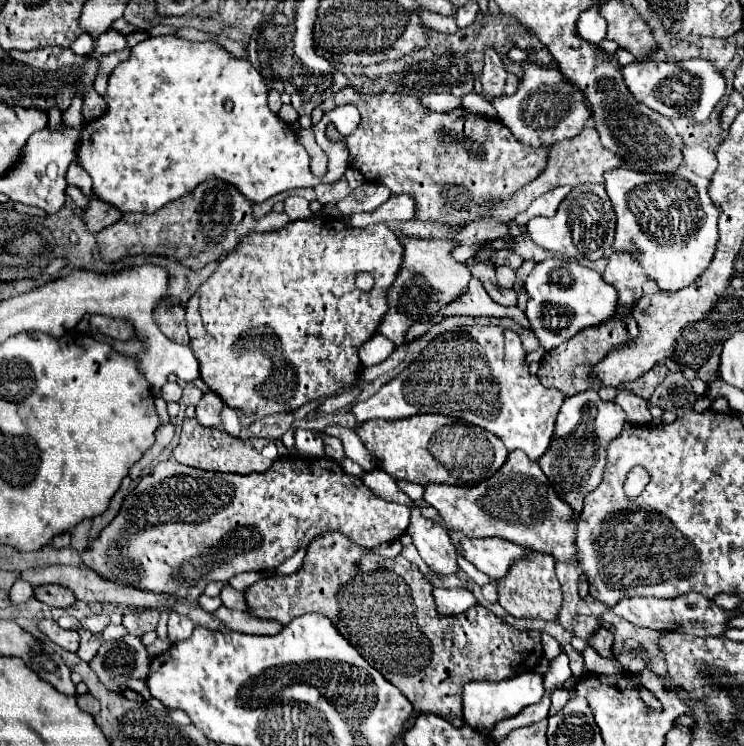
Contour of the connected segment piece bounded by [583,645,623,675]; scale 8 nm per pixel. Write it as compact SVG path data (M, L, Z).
M589 645L583 649L583 659L585 659L585 665L591 667L593 673L611 675L611 671L623 671L623 667L617 663L617 659L605 659L601 655L595 655L595 651Z

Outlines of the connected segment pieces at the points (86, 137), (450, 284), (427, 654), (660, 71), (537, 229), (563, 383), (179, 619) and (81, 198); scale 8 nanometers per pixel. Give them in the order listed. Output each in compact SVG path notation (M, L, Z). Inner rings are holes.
M175 35L151 37L135 45L131 57L119 63L111 73L105 91L105 113L81 127L77 163L91 175L93 193L121 213L153 213L165 203L191 193L207 179L221 179L233 185L251 203L261 203L281 191L295 187L335 183L349 167L349 151L343 141L331 141L327 137L327 127L333 125L341 137L347 137L359 125L359 111L353 105L343 105L323 115L313 131L317 145L329 157L329 165L327 175L315 177L309 169L309 155L295 139L291 125L287 125L267 107L267 87L259 71L255 71L247 59L233 57L215 41L193 43ZM225 101L233 103L231 111L225 111Z
M401 235L399 239L403 245L403 261L393 285L387 289L389 311L383 315L377 329L381 335L393 341L403 339L405 331L415 321L425 321L427 315L437 313L437 307L445 307L449 301L459 297L471 279L469 265L457 263L451 255L457 245L453 239L421 239L409 235Z
M329 533L317 537L309 547L303 567L291 575L259 579L245 591L247 613L261 619L275 619L283 625L299 617L301 611L319 611L333 619L339 631L349 643L375 667L381 675L393 683L419 713L443 715L449 723L463 727L461 691L469 681L499 681L523 671L533 671L543 659L541 633L539 631L517 631L501 617L493 615L481 605L471 607L455 617L443 617L437 613L431 595L433 585L423 577L417 565L409 563L403 555L385 559L369 553L367 549L353 545L341 533Z
M705 59L689 61L635 61L623 67L623 79L631 95L647 105L649 109L661 113L663 117L691 117L695 121L705 121L717 101L725 95L725 79L711 63Z
M581 183L563 199L555 217L533 217L527 223L527 235L543 249L567 255L571 259L601 259L613 251L615 211L601 183Z
M621 317L611 319L605 325L595 325L595 327L587 327L583 331L579 331L575 337L571 337L567 343L555 347L553 351L547 351L541 367L537 371L539 381L545 387L557 387L563 395L577 395L581 391L593 389L597 383L591 383L591 379L587 379L587 371L591 371L591 367L595 363L599 363L603 359L603 355L607 355L607 351L611 347L617 347L619 343L625 343L629 339L629 333L625 329L625 323L621 321Z
M171 613L167 627L169 627L169 641L171 641L171 643L179 643L179 641L187 639L187 637L193 633L195 623L193 623L189 617L185 617L185 615Z
M69 185L69 189L67 189L67 195L75 201L75 205L81 209L81 211L87 211L87 205L89 205L89 201L87 201L87 197L77 189L77 187L71 187Z

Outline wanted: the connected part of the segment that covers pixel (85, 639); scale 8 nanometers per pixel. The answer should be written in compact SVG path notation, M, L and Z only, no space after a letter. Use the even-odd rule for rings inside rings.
M77 625L75 629L81 635L81 647L79 647L79 657L83 655L83 661L91 661L91 657L97 653L97 649L101 647L101 635L93 635L89 631L85 631L81 625Z

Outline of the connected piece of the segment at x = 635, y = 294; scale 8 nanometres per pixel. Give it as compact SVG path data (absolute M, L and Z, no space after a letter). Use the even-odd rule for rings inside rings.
M613 253L603 271L603 279L617 289L617 313L631 313L633 305L643 295L643 285L647 283L645 271L631 255Z

